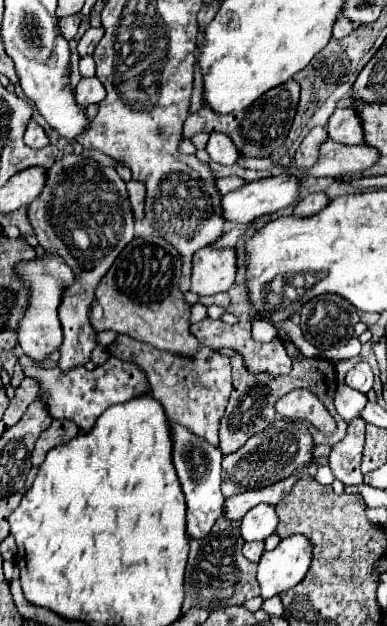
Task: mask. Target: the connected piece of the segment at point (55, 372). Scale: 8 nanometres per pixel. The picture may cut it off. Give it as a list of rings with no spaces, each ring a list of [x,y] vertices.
[[[26,355],[19,358],[18,362],[21,362],[25,376],[31,376],[39,382],[39,398],[43,400],[45,408],[49,410],[49,416],[55,420],[63,420],[63,418],[71,420],[79,426],[81,432],[89,432],[93,428],[95,420],[109,406],[127,402],[137,396],[151,396],[151,388],[149,388],[149,382],[147,382],[143,370],[139,370],[137,364],[119,360],[115,356],[111,356],[105,364],[97,366],[91,372],[85,370],[83,366],[71,368],[71,370],[61,370],[57,366],[55,368],[41,368]]]

